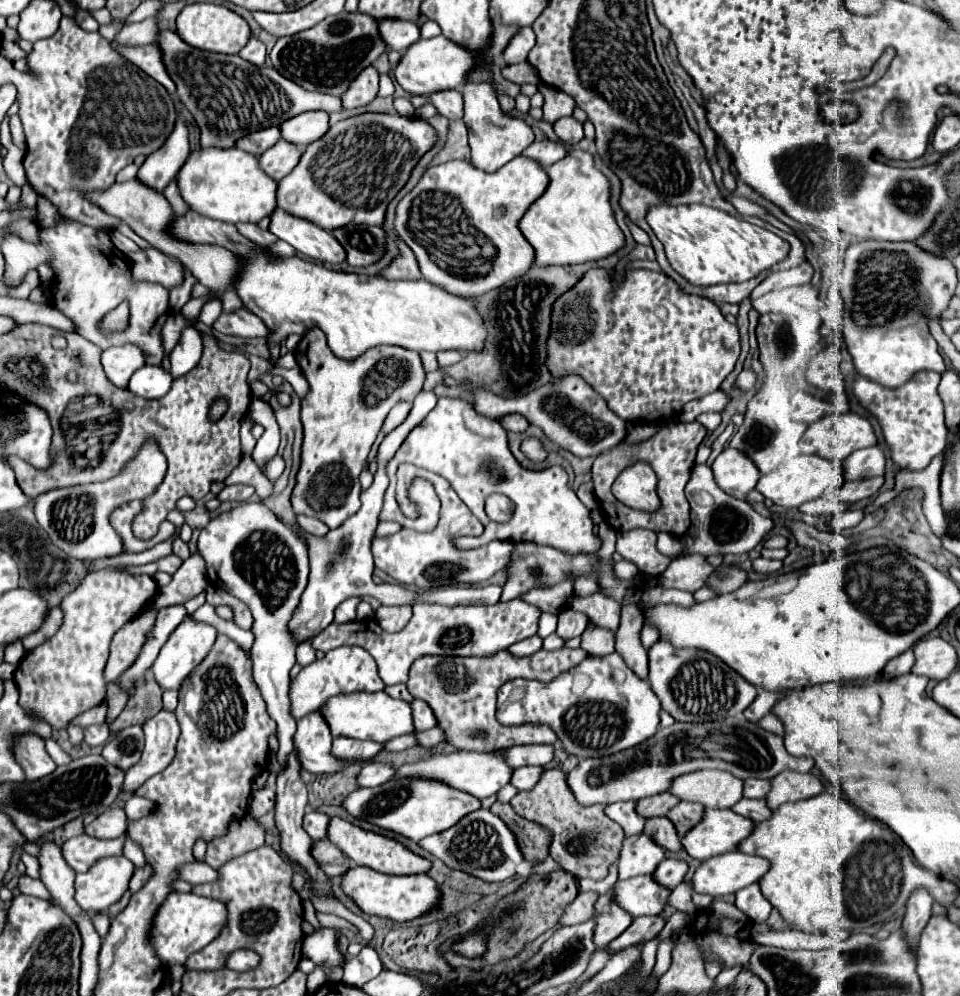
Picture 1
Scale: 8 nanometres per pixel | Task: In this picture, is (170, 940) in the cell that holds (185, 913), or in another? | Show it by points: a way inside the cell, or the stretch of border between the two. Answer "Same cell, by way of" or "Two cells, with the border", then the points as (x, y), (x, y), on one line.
Same cell, by way of (172, 940)

